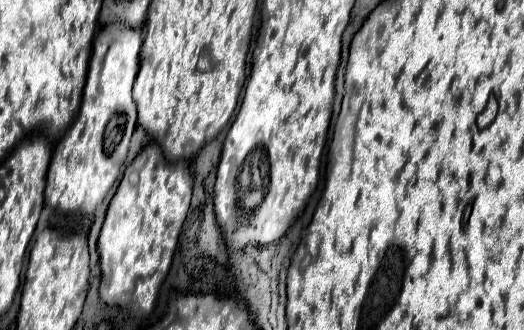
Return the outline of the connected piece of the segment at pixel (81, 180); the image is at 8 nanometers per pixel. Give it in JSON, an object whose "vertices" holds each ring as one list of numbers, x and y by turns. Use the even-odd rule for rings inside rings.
{"vertices":[[110,24,96,34,80,112,66,136,58,142,48,168,46,206,62,212,94,214,108,190,114,186,136,128,132,84,138,74,140,46,142,30]]}

